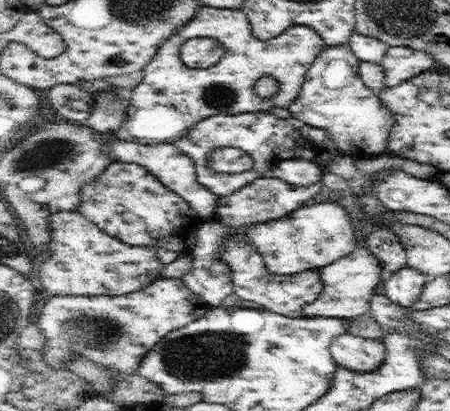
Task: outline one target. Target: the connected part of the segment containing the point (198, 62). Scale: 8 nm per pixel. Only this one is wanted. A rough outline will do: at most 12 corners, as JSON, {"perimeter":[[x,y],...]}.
{"perimeter":[[196,37],[185,43],[183,60],[211,68],[227,54],[219,39]]}

